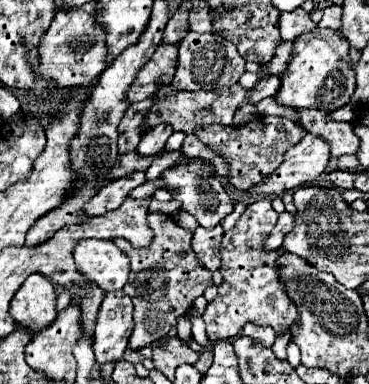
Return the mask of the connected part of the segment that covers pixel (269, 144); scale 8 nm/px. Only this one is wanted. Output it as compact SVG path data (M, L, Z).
M257 117L241 127L221 127L221 125L205 125L197 129L197 135L215 151L231 151L231 185L245 191L261 183L269 177L283 161L283 155L289 147L297 145L307 131L291 119L285 117Z

